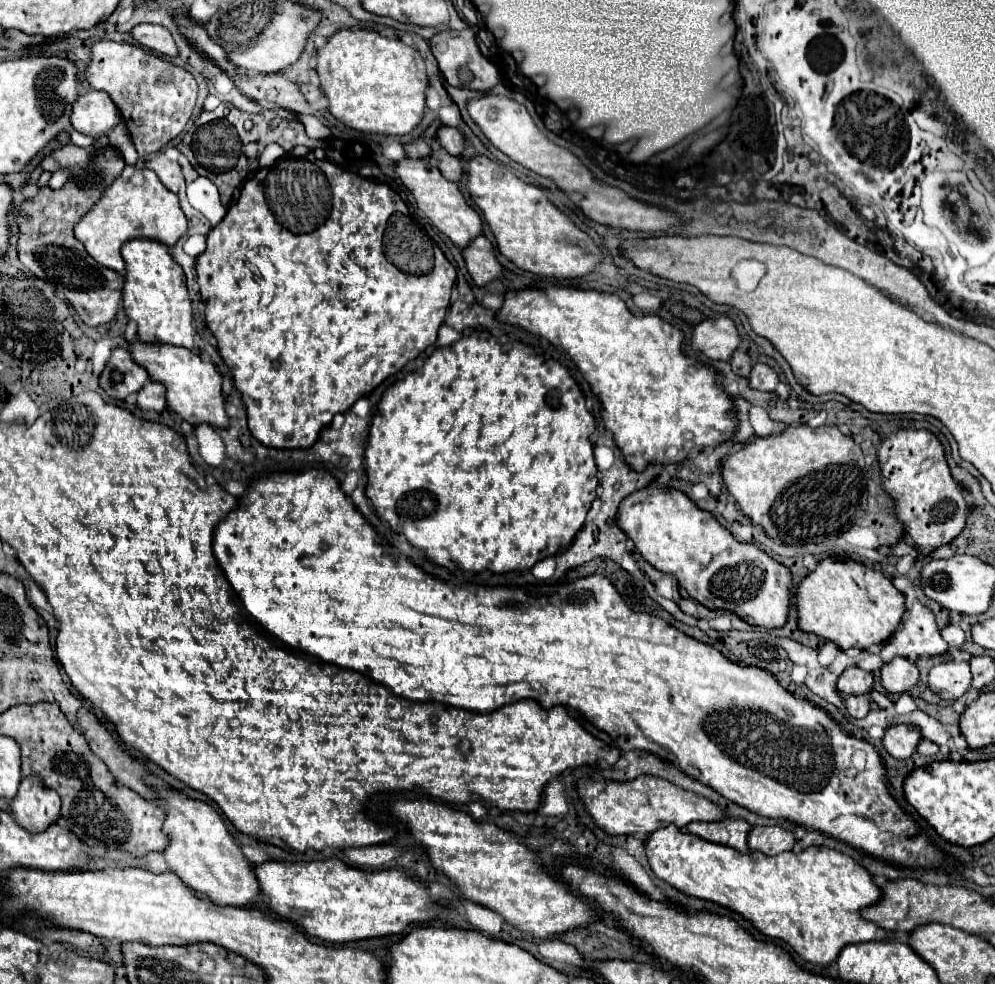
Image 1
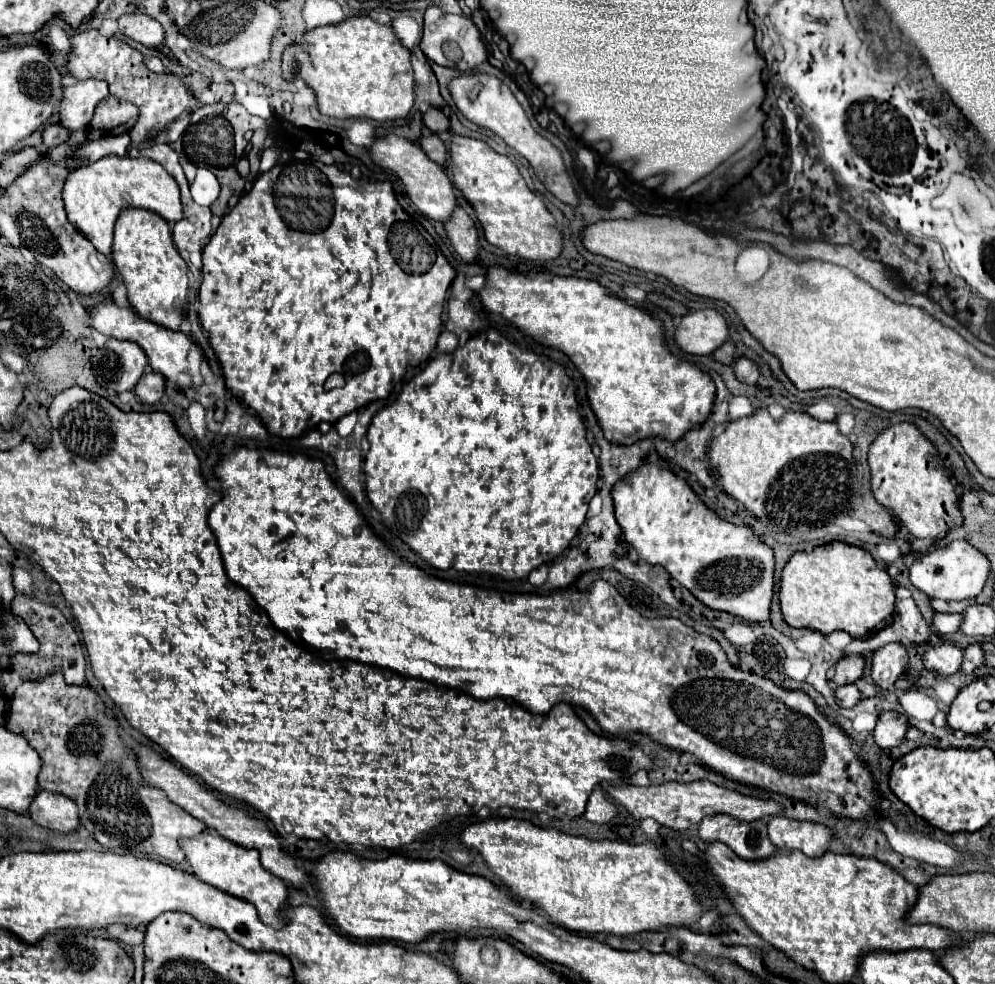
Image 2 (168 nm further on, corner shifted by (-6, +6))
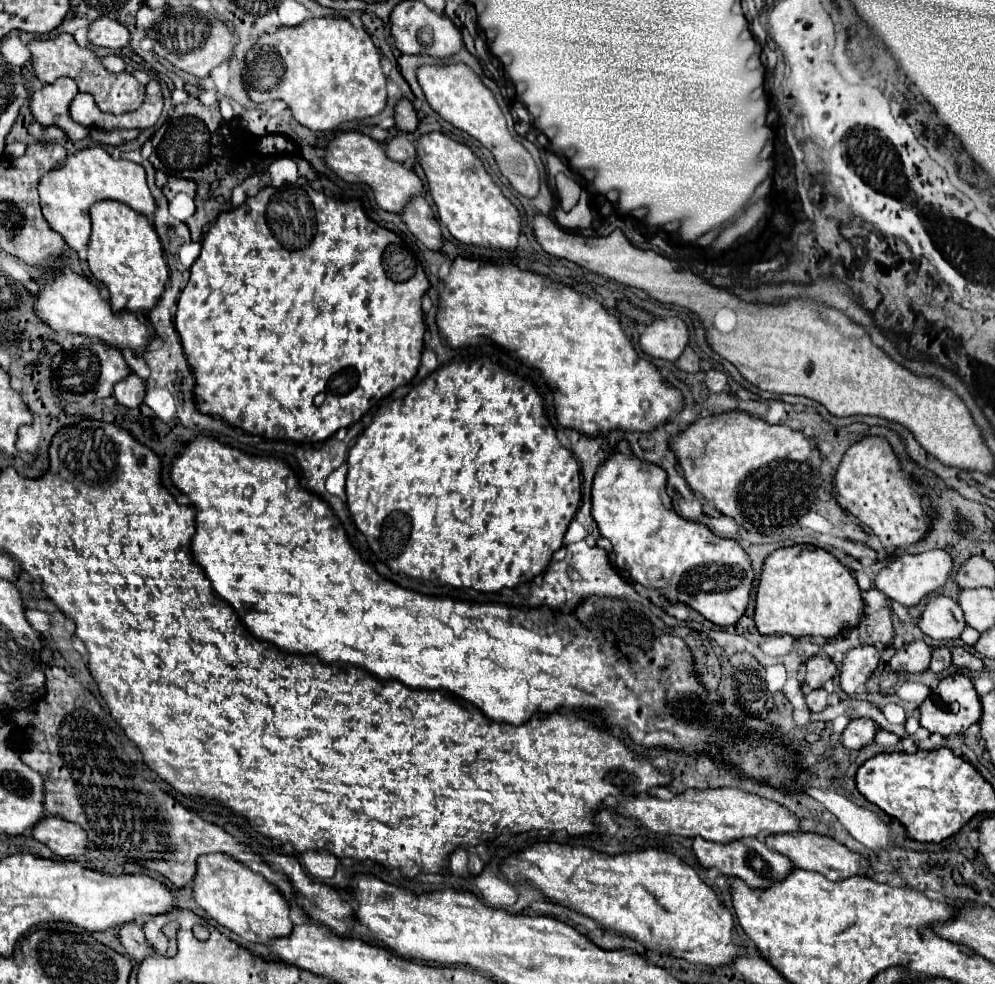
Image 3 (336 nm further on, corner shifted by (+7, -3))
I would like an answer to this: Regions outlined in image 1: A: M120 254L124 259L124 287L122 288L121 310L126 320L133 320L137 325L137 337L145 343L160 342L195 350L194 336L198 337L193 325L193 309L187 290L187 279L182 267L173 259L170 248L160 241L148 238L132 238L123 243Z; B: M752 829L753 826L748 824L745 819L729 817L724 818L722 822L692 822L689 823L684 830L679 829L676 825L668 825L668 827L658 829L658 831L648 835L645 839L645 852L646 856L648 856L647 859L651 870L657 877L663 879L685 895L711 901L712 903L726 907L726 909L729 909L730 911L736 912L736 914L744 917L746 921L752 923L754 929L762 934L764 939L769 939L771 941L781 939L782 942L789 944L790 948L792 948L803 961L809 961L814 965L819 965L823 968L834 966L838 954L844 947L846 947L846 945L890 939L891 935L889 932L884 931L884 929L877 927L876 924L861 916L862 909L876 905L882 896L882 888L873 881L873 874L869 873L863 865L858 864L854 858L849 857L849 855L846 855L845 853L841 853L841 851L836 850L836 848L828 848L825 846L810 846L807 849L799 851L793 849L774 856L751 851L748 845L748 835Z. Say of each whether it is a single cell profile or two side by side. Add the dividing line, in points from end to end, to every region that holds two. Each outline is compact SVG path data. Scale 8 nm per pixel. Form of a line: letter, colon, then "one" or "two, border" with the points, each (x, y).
A: one
B: two, border (683, 830), (705, 840), (730, 846), (741, 852), (751, 852)

